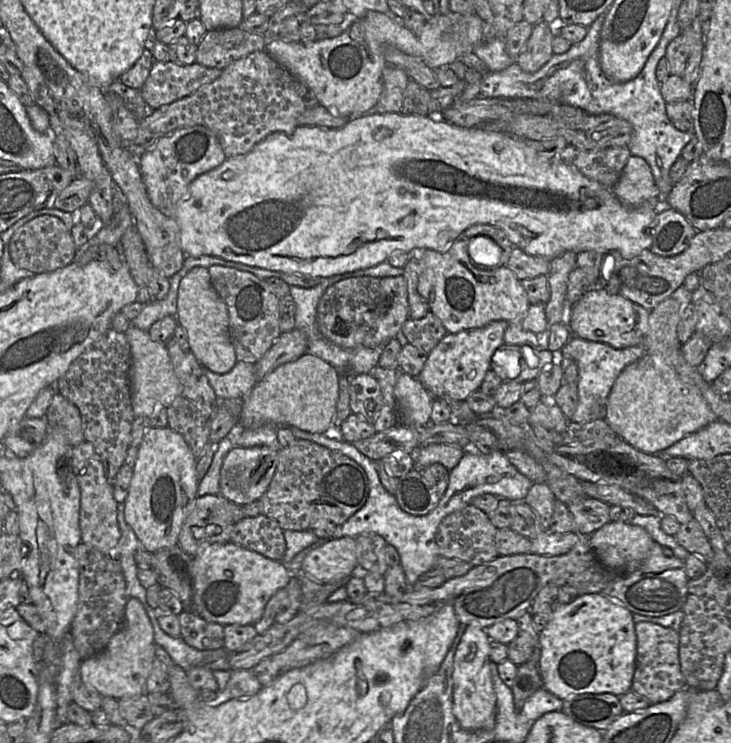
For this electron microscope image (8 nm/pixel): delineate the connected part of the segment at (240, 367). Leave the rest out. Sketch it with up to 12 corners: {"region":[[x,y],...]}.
{"region":[[254,364],[222,375],[203,372],[220,400],[244,399],[257,383]]}

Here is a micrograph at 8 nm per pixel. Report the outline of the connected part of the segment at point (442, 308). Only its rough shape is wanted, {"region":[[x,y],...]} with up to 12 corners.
{"region":[[460,236],[426,249],[418,291],[450,334],[504,320],[504,344],[547,349],[507,266]]}

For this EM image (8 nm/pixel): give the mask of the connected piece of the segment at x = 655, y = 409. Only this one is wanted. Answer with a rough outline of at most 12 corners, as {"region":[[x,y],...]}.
{"region":[[660,357],[626,366],[605,420],[654,454],[715,421]]}

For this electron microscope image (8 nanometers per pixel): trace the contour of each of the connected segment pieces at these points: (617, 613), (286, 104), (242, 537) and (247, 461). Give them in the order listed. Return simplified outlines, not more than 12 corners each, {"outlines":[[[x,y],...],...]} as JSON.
{"outlines":[[[603,595],[555,604],[542,688],[631,690],[633,613]],[[266,50],[140,118],[138,161],[162,136],[201,125],[226,158],[306,107]],[[262,514],[235,523],[230,542],[280,562],[279,523]],[[267,446],[233,447],[220,471],[220,495],[258,501],[277,467]]]}

